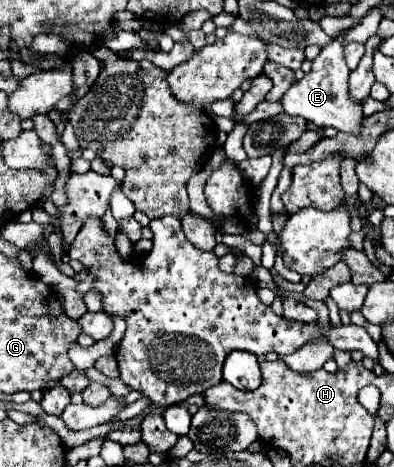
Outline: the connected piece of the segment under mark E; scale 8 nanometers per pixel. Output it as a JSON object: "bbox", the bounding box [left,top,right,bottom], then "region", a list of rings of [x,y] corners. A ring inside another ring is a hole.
{"bbox":[279,38,363,132],"region":[[[333,38],[333,42],[327,48],[323,48],[319,56],[313,60],[311,70],[281,96],[279,102],[283,106],[283,112],[291,116],[301,116],[321,128],[333,126],[341,132],[359,132],[363,112],[361,112],[361,104],[351,104],[351,98],[347,96],[347,76],[349,76],[349,68],[343,60],[341,40]]]}

